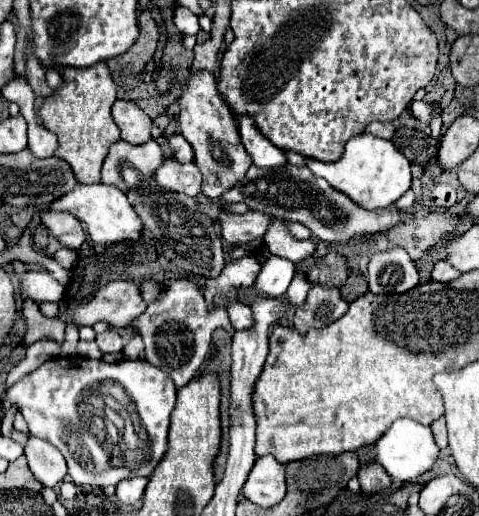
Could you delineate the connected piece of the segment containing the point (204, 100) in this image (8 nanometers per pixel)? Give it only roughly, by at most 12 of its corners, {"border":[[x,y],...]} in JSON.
{"border":[[191,73],[179,133],[215,199],[253,161],[211,73]]}

